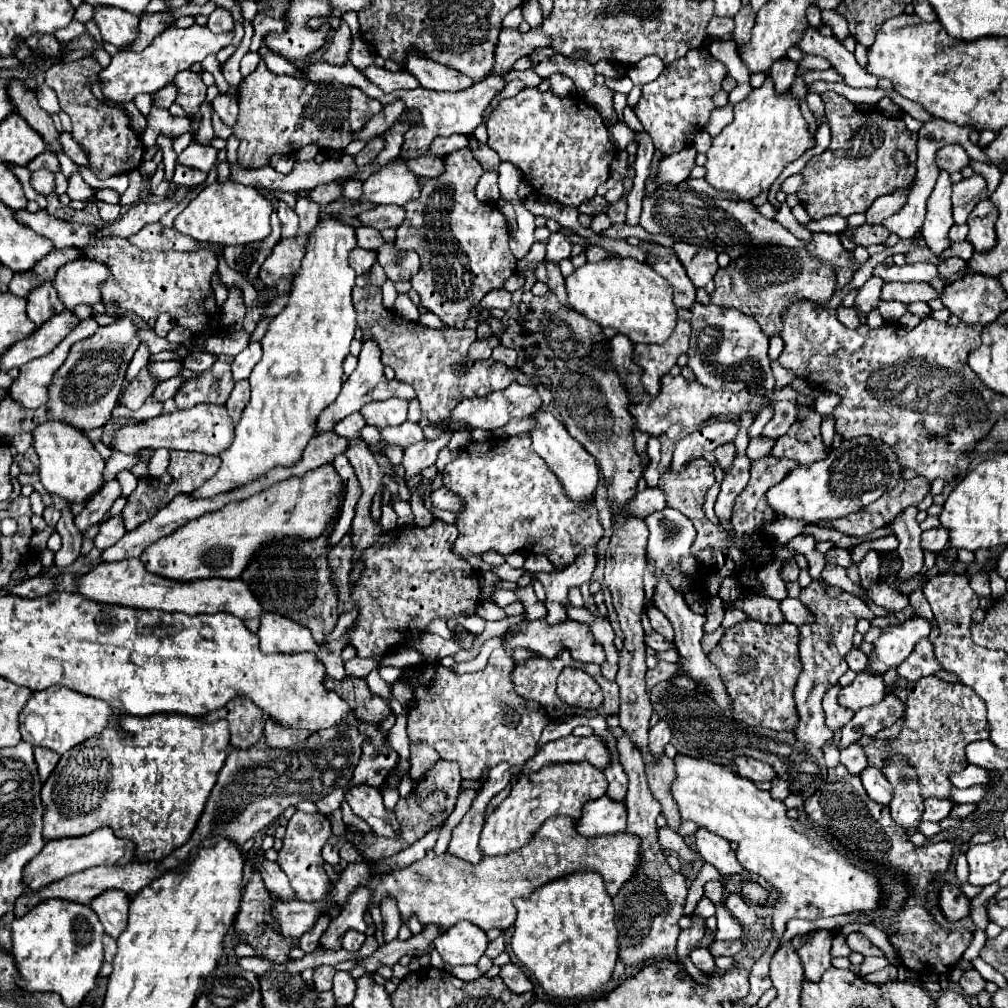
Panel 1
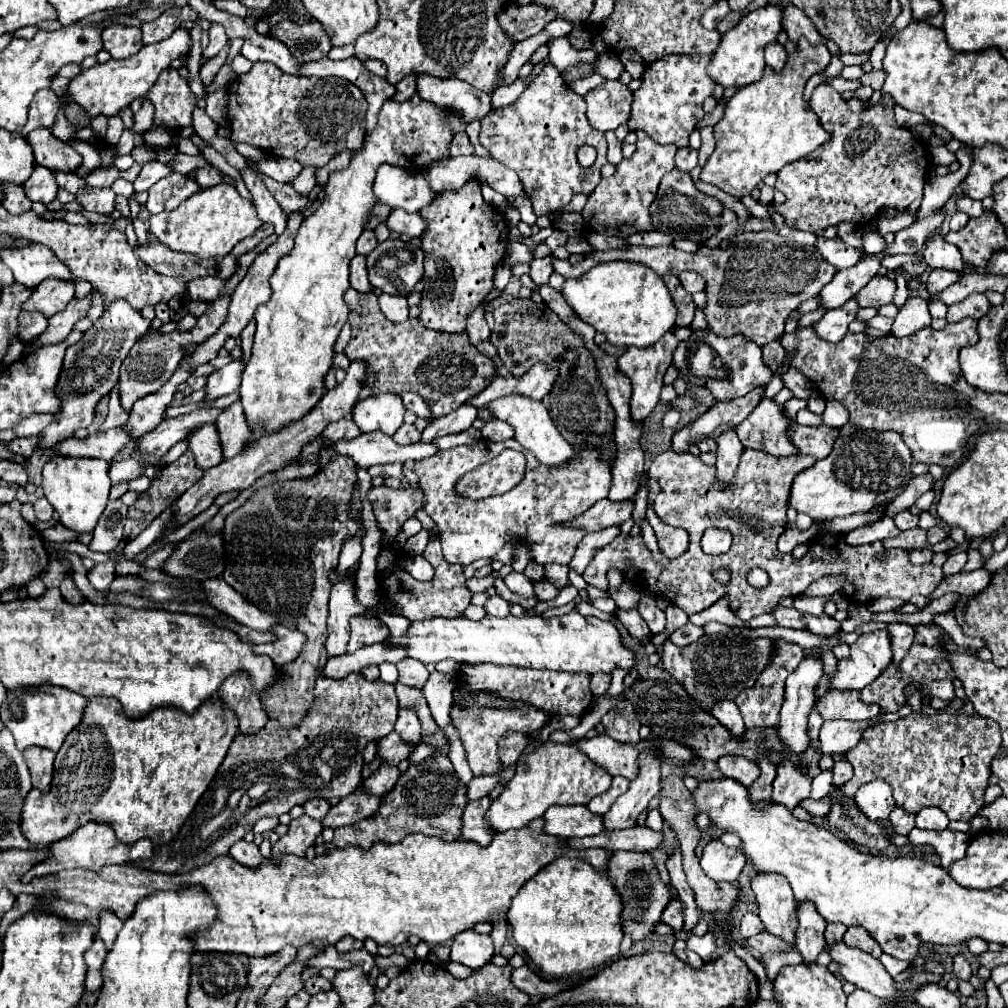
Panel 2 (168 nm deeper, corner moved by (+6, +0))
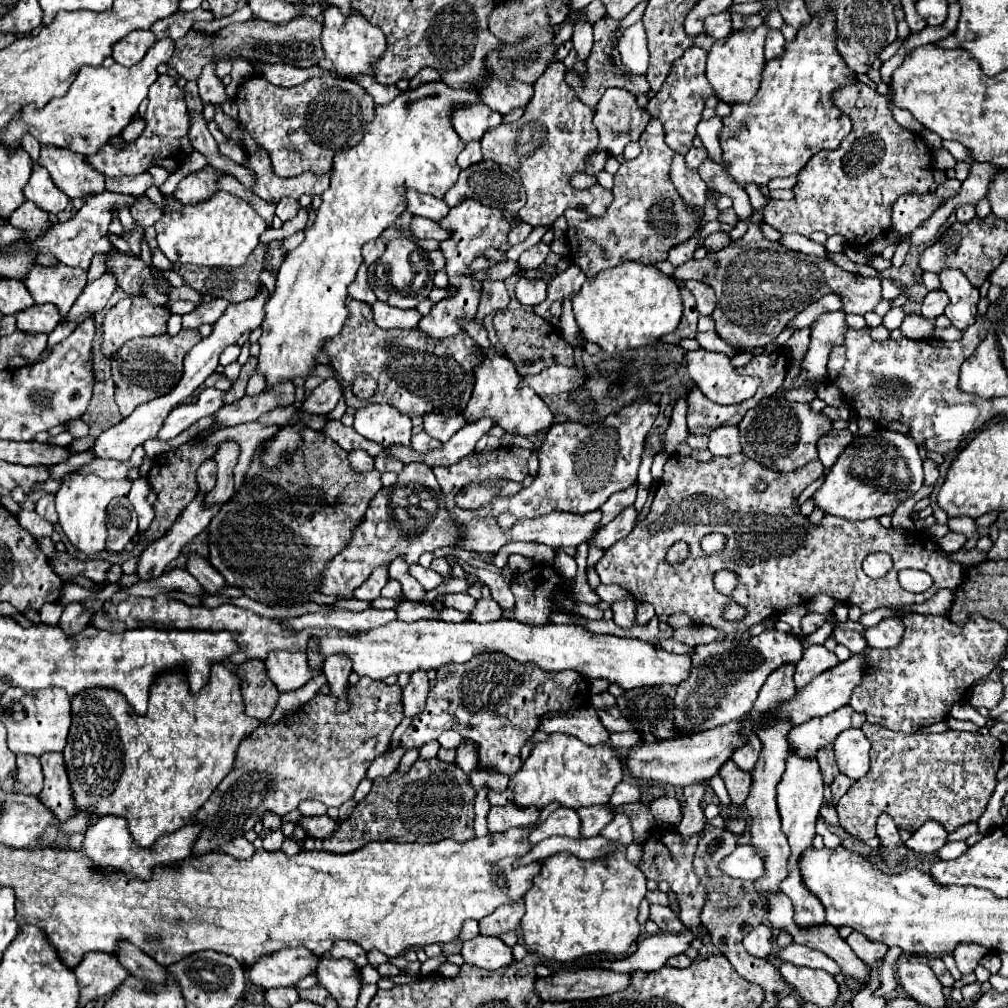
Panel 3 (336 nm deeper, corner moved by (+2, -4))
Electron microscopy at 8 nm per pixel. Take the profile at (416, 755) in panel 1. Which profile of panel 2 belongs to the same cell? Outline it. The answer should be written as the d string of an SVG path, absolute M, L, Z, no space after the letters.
M400 709L398 711L398 721L394 725L394 731L406 743L410 743L412 747L418 747L420 737L422 737L422 729L420 729L420 721L412 709Z

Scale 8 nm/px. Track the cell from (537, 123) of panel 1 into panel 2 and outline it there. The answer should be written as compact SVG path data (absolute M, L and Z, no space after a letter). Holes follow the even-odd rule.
M550 63L544 65L542 73L524 89L516 103L492 109L482 119L480 143L496 161L518 173L538 217L566 207L576 193L592 193L602 179L602 165L608 163L604 133L588 123L584 97L576 95ZM582 145L598 151L592 167L582 167L576 159Z

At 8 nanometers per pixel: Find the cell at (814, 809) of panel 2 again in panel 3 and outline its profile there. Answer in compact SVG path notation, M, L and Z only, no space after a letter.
M864 723L862 733L872 743L870 749L870 771L858 779L850 791L840 799L836 813L840 817L842 829L846 829L850 835L868 841L876 835L876 821L882 813L888 813L894 823L904 831L916 831L926 821L938 821L948 833L956 831L960 825L978 821L978 817L984 813L994 787L996 787L996 771L1002 765L1004 749L1000 741L992 735L980 735L980 733L962 733L962 731L946 731L946 733L892 733L886 731L880 725Z

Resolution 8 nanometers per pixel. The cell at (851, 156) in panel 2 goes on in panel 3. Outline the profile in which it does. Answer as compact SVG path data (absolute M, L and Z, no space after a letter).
M864 83L842 87L832 95L834 105L840 111L846 111L854 123L852 133L844 139L842 147L834 151L816 153L800 171L798 183L794 187L796 197L792 201L774 201L770 199L764 209L764 221L778 229L780 233L800 233L808 237L814 231L822 231L830 235L842 235L850 245L864 247L872 243L876 237L884 235L892 225L892 203L904 193L928 193L934 183L932 177L932 153L920 139L920 135L900 127L892 113L886 95L876 93Z

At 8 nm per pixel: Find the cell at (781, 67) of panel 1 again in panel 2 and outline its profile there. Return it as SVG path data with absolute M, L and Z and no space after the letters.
M772 43L766 47L766 65L774 73L780 73L786 67L786 61L788 61L788 55L780 43Z

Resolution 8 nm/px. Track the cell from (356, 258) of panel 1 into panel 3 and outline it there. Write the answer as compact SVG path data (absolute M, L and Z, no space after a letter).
M362 265L362 267L358 269L356 279L348 285L348 295L350 295L352 299L364 301L364 303L368 303L368 305L372 305L372 303L376 301L376 295L374 295L374 291L370 289L368 279L366 279L366 265Z

